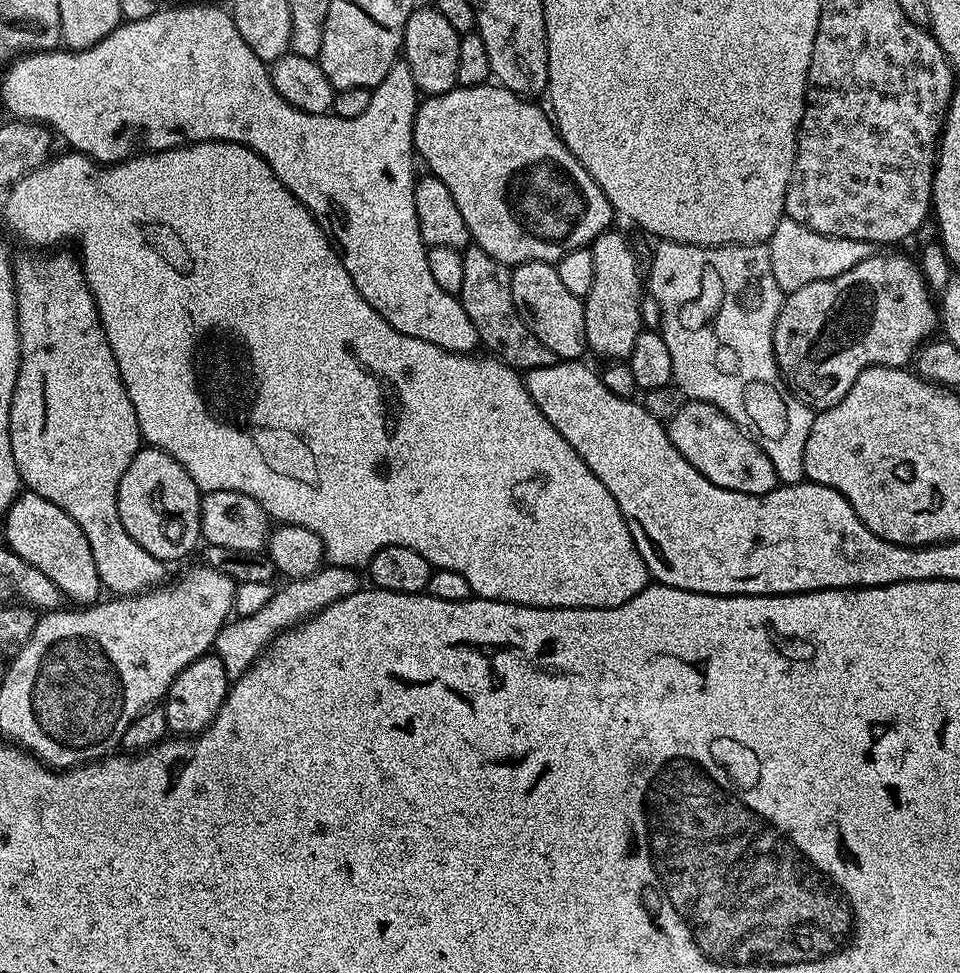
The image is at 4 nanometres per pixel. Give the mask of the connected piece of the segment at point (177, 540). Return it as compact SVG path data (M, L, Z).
M151 446L141 447L135 458L126 466L126 474L118 482L116 491L116 505L118 506L118 518L122 520L122 526L142 550L154 554L154 558L171 562L180 560L196 543L201 543L200 534L200 501L202 493L200 487L186 474L186 470L170 454Z

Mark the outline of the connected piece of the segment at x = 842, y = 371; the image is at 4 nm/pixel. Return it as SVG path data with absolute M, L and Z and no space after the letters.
M869 254L837 277L810 282L785 295L774 326L774 354L788 389L809 408L823 410L833 408L844 397L862 370L873 368L875 364L887 368L911 365L921 344L937 328L938 308L928 283L920 273L919 263L904 256Z

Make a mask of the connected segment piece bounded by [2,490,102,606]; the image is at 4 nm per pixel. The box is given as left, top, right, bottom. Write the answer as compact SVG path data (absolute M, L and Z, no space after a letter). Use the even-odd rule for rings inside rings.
M24 490L8 508L2 524L4 536L8 539L5 540L7 547L42 570L42 574L46 574L46 578L58 586L65 601L73 600L73 605L87 606L101 599L102 585L94 566L90 542L86 542L86 534L82 534L78 522L74 522L66 510L54 506L54 502L43 500L38 494Z

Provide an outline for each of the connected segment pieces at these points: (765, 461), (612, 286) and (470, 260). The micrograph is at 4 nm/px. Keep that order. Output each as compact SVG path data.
M689 399L667 421L670 442L714 486L734 490L751 496L773 492L778 486L776 471L770 458L759 448L756 441L744 429L739 428L730 417L713 404Z
M604 232L590 247L594 254L594 286L590 286L590 294L583 297L588 352L601 356L604 362L624 362L633 349L634 338L642 331L642 268L640 272L631 242L620 232Z
M475 246L463 249L463 253L463 281L458 299L462 310L466 310L466 318L474 322L474 330L478 334L480 344L488 347L487 351L495 359L517 370L545 368L557 364L558 358L554 350L538 342L538 338L526 326L514 306L512 268L498 262L498 258L490 258L486 250Z

